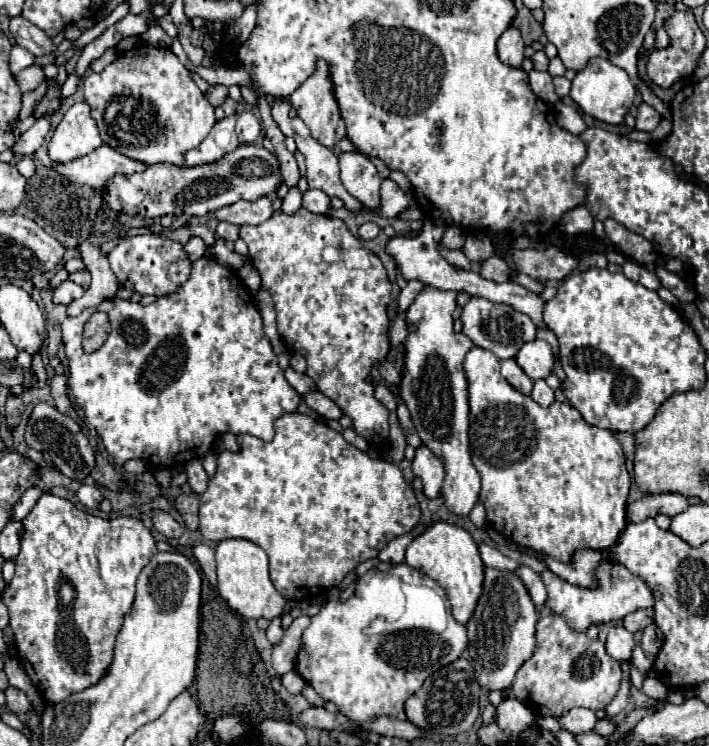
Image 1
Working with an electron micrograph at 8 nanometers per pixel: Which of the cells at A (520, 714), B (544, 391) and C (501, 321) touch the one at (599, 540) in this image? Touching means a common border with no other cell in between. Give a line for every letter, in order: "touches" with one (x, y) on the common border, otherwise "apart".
A: apart
B: touches (540, 404)
C: touches (488, 350)

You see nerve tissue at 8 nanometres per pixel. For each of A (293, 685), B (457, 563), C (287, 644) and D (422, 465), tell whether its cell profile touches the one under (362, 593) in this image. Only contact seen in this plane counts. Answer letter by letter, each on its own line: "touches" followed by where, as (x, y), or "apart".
A: touches (300, 676)
B: touches (422, 572)
C: touches (300, 642)
D: apart

